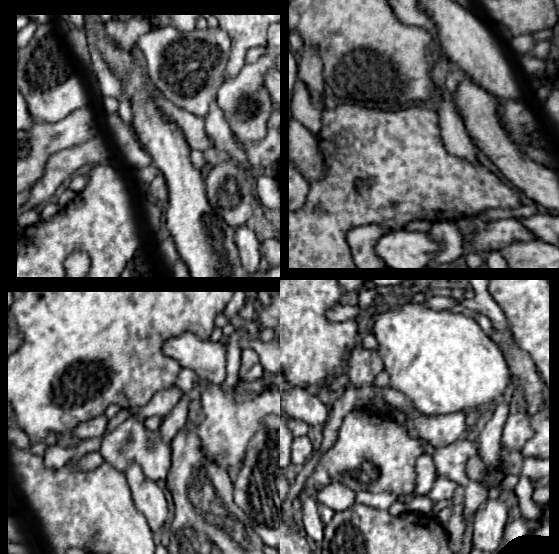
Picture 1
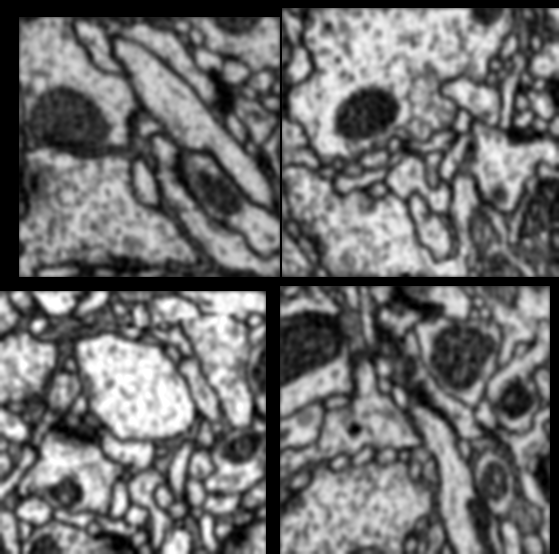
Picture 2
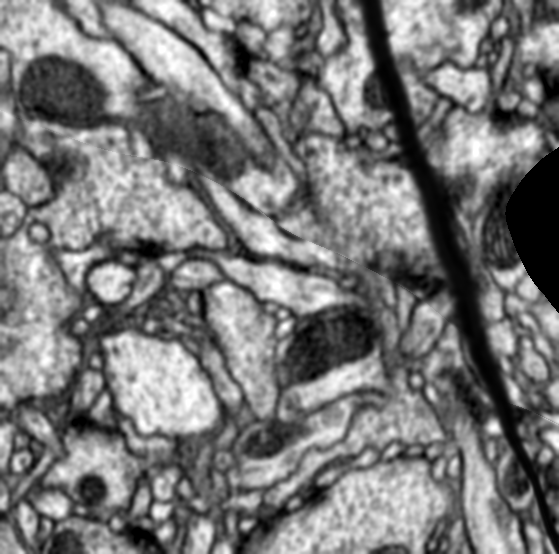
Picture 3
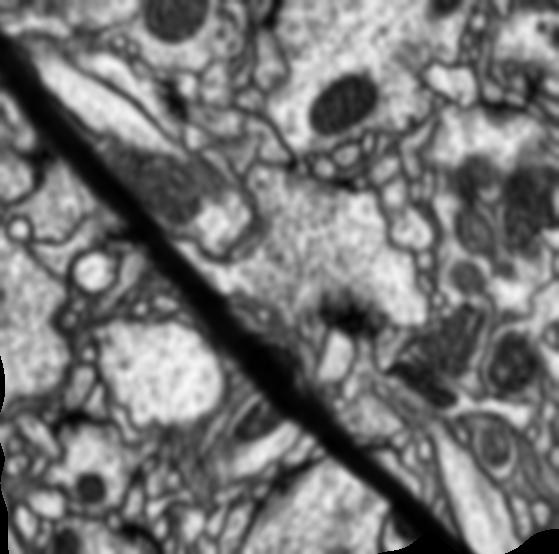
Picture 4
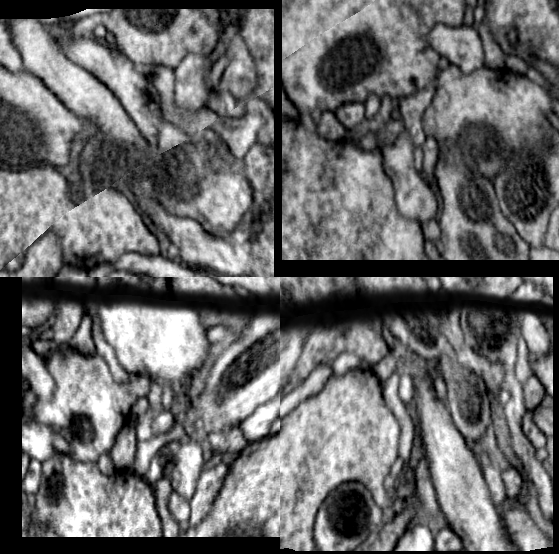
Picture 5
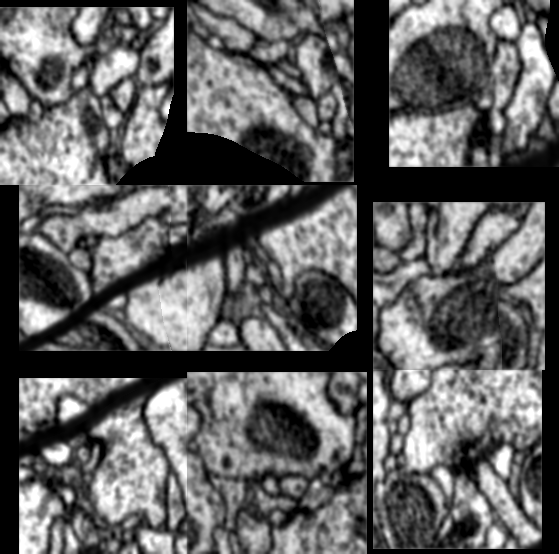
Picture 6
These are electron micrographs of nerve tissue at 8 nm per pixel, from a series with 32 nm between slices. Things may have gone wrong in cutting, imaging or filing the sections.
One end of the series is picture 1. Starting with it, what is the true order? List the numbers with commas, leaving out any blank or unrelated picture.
1, 2, 3, 4, 5, 6

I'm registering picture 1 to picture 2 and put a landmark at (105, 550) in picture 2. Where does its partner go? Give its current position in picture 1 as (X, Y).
(410, 529)

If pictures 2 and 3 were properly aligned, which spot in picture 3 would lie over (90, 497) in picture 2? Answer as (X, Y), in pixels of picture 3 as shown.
(113, 492)

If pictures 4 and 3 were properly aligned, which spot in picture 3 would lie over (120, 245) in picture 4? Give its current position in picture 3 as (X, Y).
(137, 259)

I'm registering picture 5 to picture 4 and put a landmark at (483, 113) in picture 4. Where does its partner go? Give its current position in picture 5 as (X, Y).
(484, 78)

